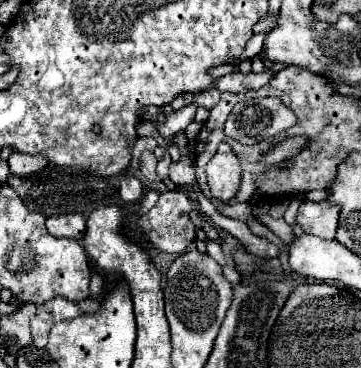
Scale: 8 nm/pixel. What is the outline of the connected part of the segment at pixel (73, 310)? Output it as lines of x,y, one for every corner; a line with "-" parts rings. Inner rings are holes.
56,296
48,302
44,302
42,306
38,306
36,316
30,320
30,328
32,328
32,338
34,344
38,348
46,348
48,344
48,332
50,328
58,322
58,320
72,320
76,316
80,316
80,308
78,302
70,302
64,296

